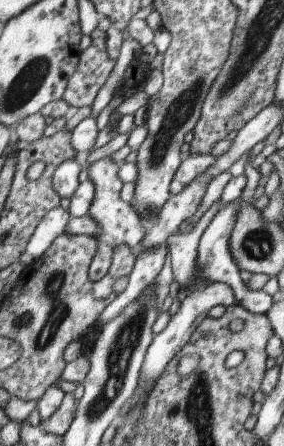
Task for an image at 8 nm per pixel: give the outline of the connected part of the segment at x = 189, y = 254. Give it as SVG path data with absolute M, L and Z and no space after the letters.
M217 200L201 215L199 221L189 229L187 233L171 233L165 241L169 259L171 259L172 280L177 283L178 289L185 293L193 293L195 289L203 289L207 284L205 279L199 275L195 255L201 233L213 216L223 207L223 203Z

